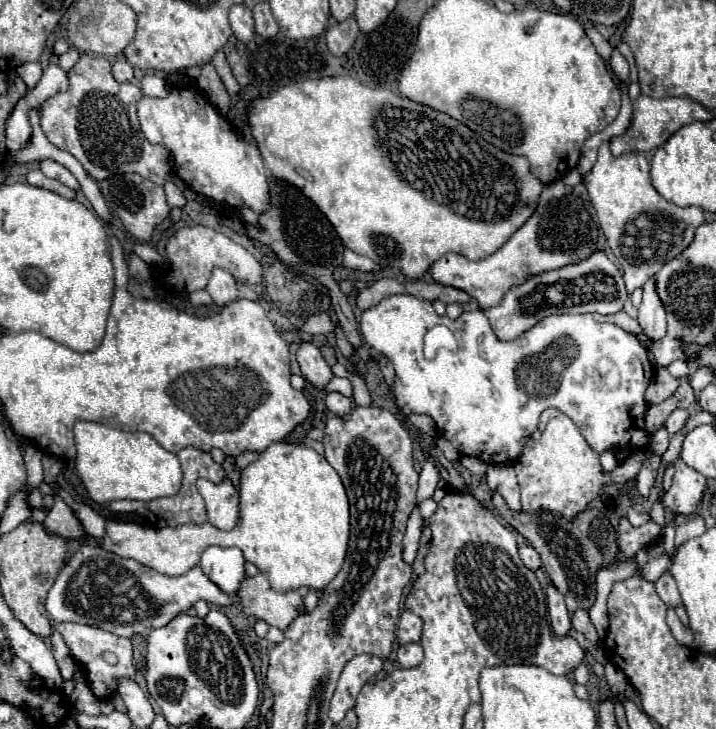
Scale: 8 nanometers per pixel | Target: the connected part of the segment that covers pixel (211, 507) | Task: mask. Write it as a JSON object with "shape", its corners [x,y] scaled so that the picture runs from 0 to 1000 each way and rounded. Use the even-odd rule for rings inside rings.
{"shape":[[[313,656],[307,664],[293,658],[277,658],[277,672],[288,689],[291,716],[307,727],[324,727],[332,716],[332,691],[335,678],[321,656]]]}

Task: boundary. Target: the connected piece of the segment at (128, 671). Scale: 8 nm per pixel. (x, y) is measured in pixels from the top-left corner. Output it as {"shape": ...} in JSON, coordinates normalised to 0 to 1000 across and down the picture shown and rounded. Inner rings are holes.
{"shape":[[[103,853],[77,855],[74,860],[87,870],[87,875],[89,875],[89,881],[95,886],[99,898],[120,916],[120,933],[126,936],[123,941],[126,941],[126,947],[131,949],[134,957],[154,960],[162,952],[168,930],[187,933],[190,919],[187,919],[187,908],[184,908],[184,881],[179,875],[168,875],[168,872],[156,870],[156,867],[145,867],[140,861],[117,859],[117,856],[103,856]],[[151,894],[165,900],[165,911],[162,914],[154,914],[142,903]]]}

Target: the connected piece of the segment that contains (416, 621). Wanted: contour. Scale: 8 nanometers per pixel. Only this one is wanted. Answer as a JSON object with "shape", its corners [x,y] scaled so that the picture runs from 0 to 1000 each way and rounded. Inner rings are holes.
{"shape":[[[564,837],[559,842],[559,853],[556,853],[556,881],[559,883],[584,881],[587,872],[589,872],[589,850],[581,842]]]}

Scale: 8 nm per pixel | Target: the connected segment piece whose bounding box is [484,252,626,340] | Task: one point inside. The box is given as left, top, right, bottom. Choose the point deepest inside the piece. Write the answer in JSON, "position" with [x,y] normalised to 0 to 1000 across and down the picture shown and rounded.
{"position":[830,391]}

